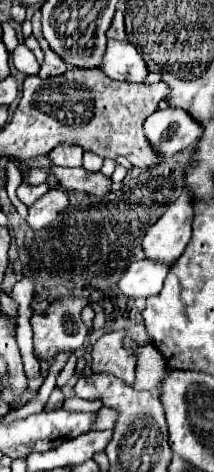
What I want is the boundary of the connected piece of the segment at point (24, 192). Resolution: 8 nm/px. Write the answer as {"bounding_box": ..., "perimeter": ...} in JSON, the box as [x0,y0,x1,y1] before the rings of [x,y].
{"bounding_box":[17,181,49,205],"perimeter":[[[21,181],[21,185],[17,187],[17,197],[25,203],[25,205],[31,205],[33,201],[37,201],[43,193],[49,191],[49,185],[47,183],[41,183],[41,185],[29,185],[25,181]]]}

